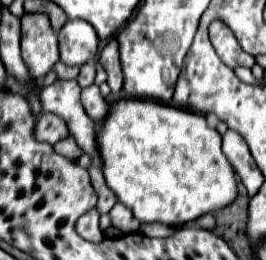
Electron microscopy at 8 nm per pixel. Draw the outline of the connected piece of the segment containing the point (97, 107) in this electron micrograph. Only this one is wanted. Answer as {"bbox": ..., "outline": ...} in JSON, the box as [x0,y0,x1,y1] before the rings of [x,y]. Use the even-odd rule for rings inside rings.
{"bbox":[81,85,109,125],"outline":[[[91,85],[91,87],[81,91],[81,103],[83,103],[85,113],[91,117],[91,121],[95,121],[95,125],[99,125],[109,111],[109,105],[101,97],[97,85]]]}

